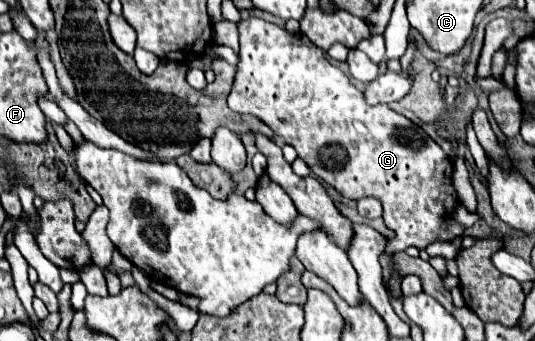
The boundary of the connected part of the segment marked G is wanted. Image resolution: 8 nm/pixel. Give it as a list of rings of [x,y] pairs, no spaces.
[[[260,18],[242,20],[238,24],[238,32],[240,62],[228,106],[234,112],[258,116],[274,130],[276,136],[296,148],[298,158],[310,166],[316,178],[334,186],[344,198],[378,198],[382,202],[384,224],[396,232],[394,240],[388,242],[388,252],[402,252],[410,246],[424,250],[432,242],[450,242],[464,236],[466,228],[452,218],[458,206],[458,194],[452,186],[452,160],[420,126],[402,114],[396,114],[388,106],[366,104],[364,94],[348,80],[348,76],[332,66],[324,52],[308,42],[300,32],[290,34]]]

